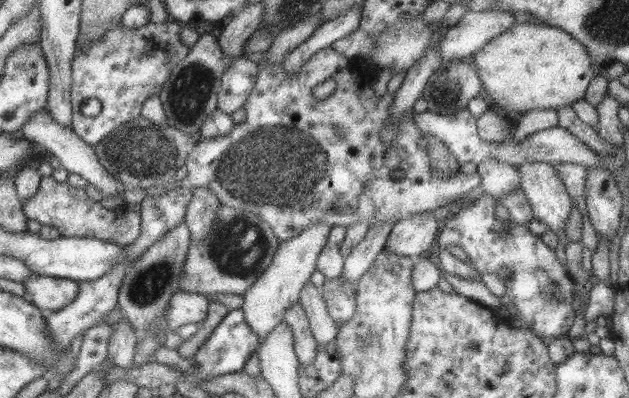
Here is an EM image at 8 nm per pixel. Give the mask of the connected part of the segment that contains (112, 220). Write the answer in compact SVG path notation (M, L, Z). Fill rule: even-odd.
M49 176L43 177L33 197L21 204L21 212L27 219L33 219L40 225L52 225L61 236L93 238L115 245L133 243L139 235L140 211L135 212L132 207L125 210L123 206L109 211L99 202L87 197L84 189L70 187L66 181L58 183Z

